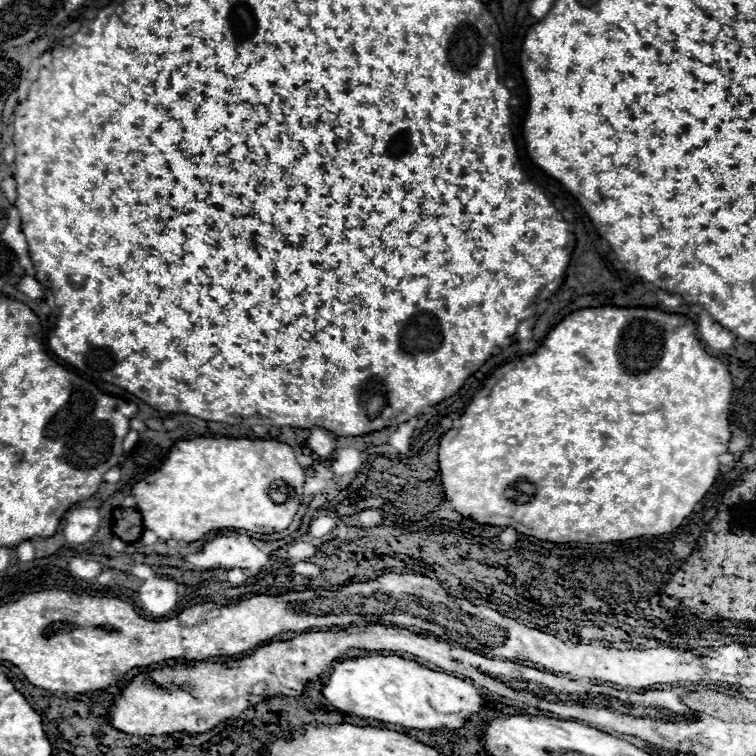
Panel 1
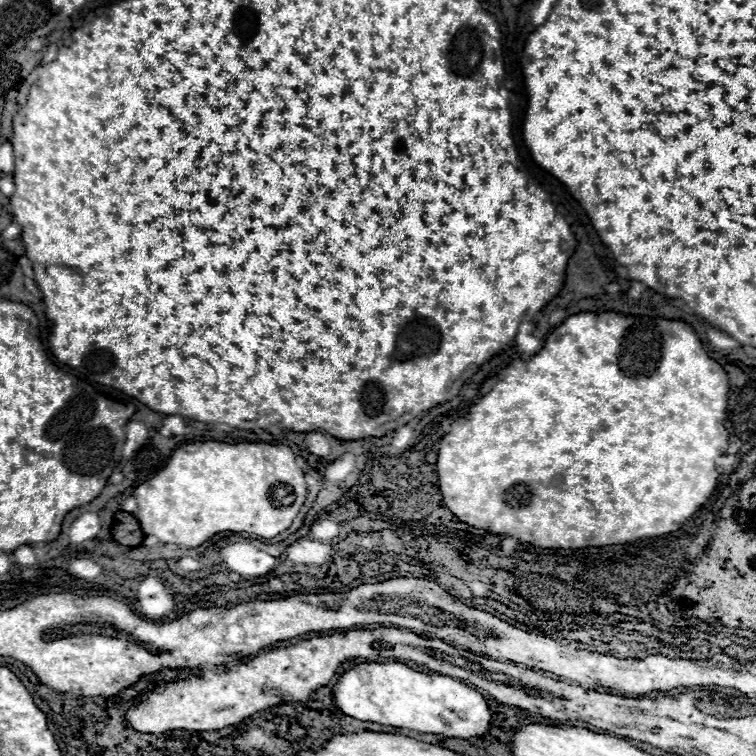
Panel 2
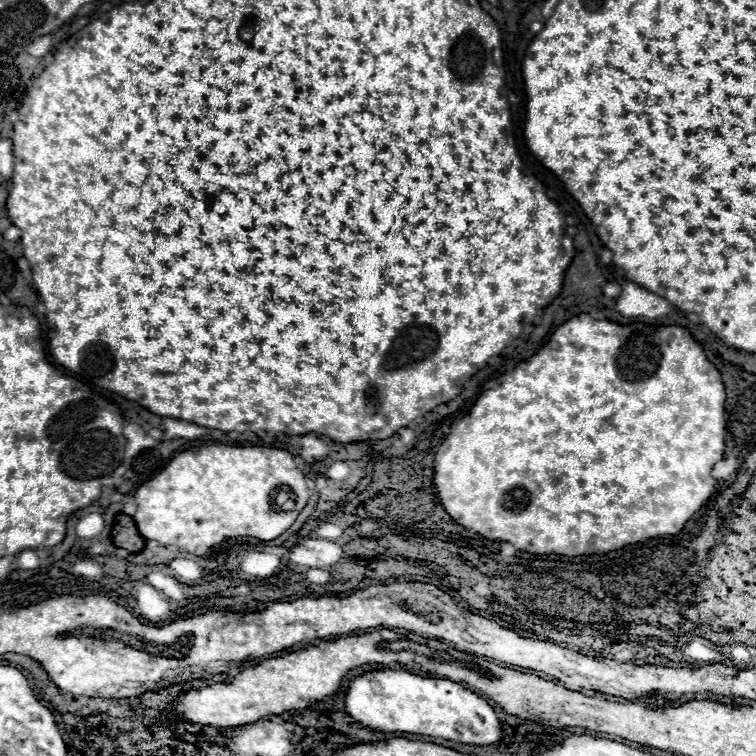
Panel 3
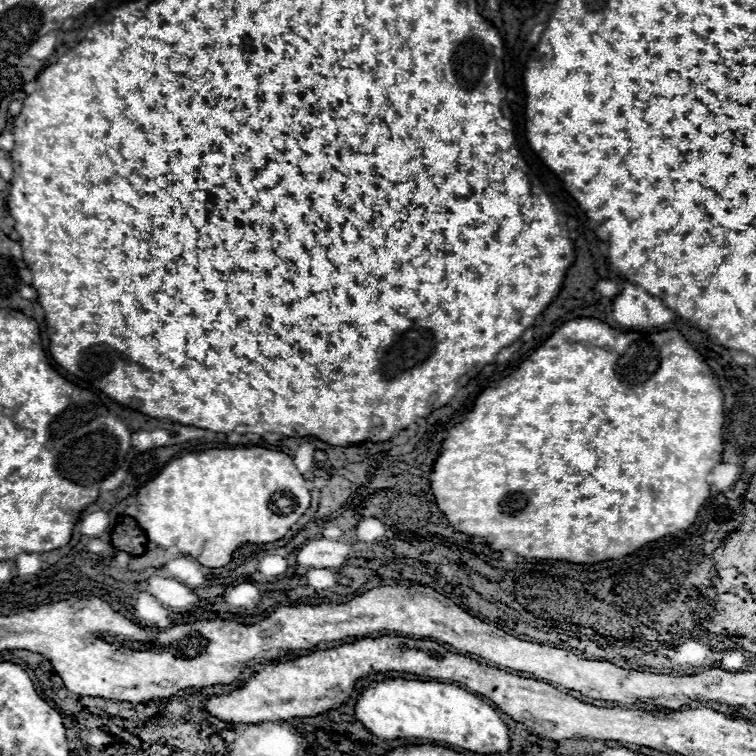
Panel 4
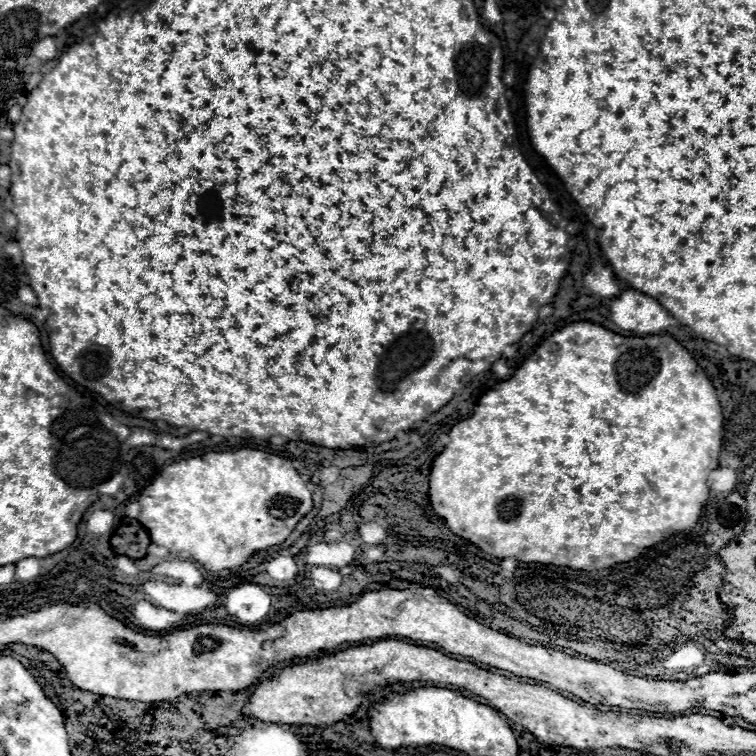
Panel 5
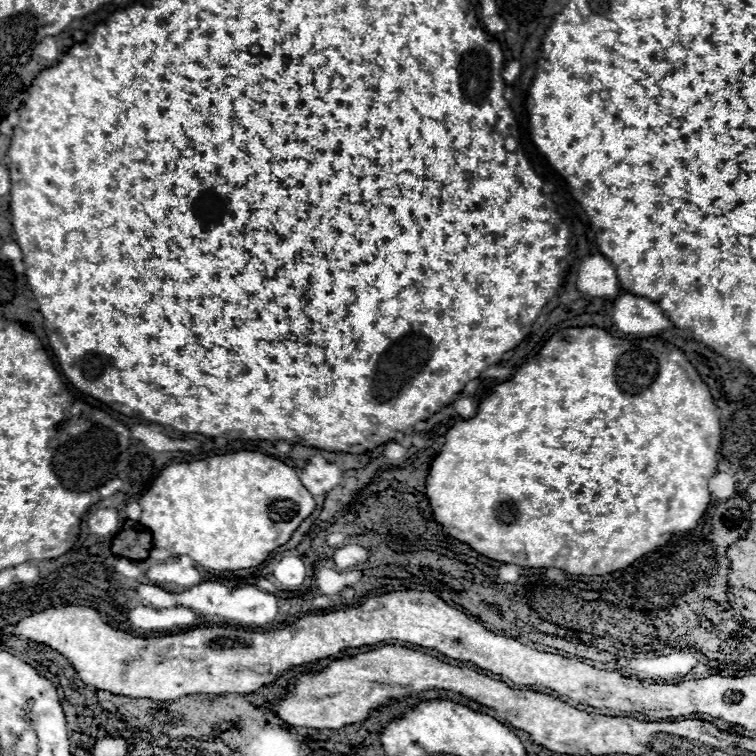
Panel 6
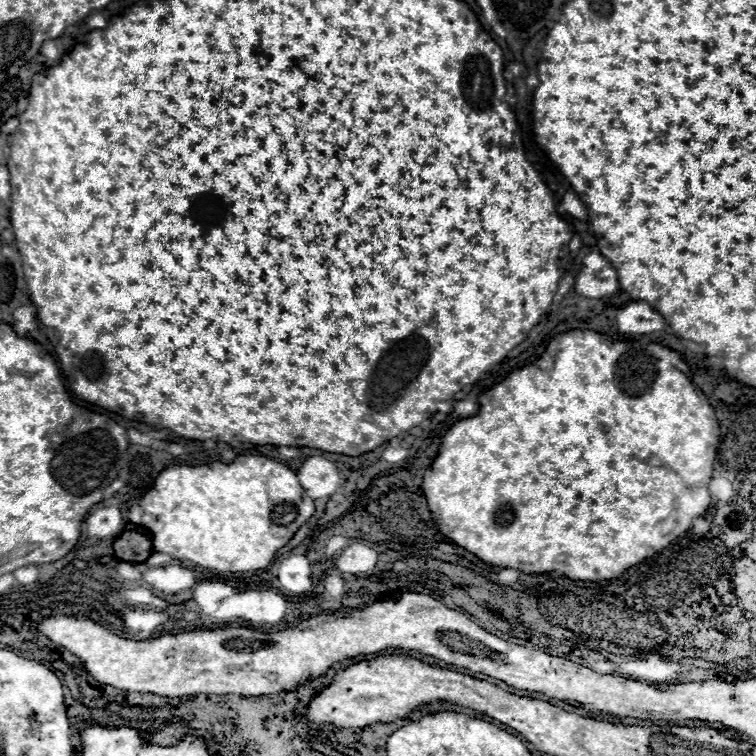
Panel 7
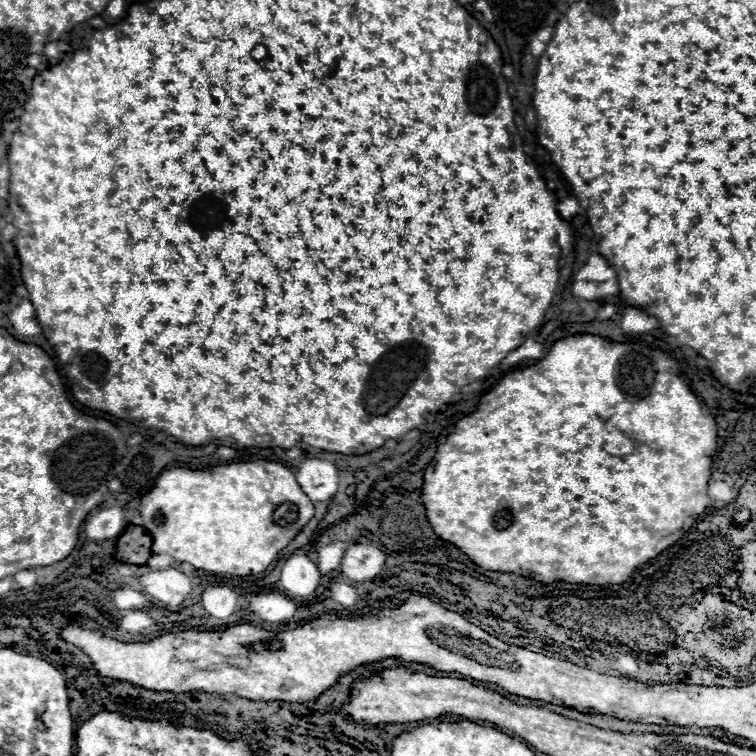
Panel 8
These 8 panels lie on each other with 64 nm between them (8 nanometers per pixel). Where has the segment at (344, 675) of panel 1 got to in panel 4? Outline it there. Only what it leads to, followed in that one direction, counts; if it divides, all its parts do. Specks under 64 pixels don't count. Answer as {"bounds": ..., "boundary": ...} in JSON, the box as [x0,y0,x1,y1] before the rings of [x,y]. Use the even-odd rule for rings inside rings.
{"bounds":[356,680,510,754],"boundary":[[[376,680],[368,684],[356,702],[356,718],[380,740],[432,740],[448,742],[476,754],[506,754],[510,750],[508,726],[500,714],[470,692],[440,682]]]}

